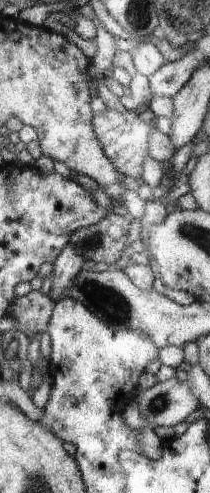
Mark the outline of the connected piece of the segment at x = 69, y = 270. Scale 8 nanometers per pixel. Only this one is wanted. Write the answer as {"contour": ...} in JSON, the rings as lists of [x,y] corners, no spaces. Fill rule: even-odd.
{"contour":[[[68,242],[60,254],[57,256],[54,264],[54,280],[52,280],[51,288],[54,293],[62,293],[65,295],[65,287],[70,286],[68,282],[72,282],[74,276],[82,270],[85,258],[80,252],[74,248],[72,242]]]}

